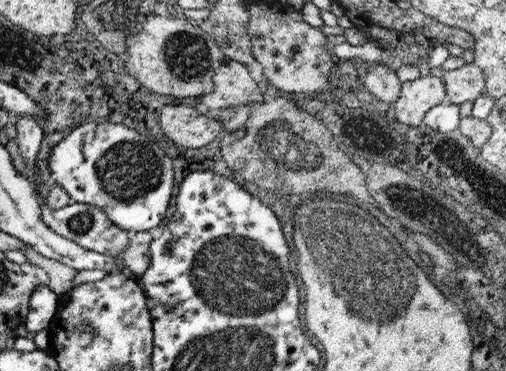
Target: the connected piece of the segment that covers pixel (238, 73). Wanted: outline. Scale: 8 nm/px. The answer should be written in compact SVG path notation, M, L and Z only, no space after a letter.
M226 60L213 73L212 83L214 87L210 94L198 98L200 103L207 107L210 114L220 108L261 100L257 84L251 80L243 63Z

